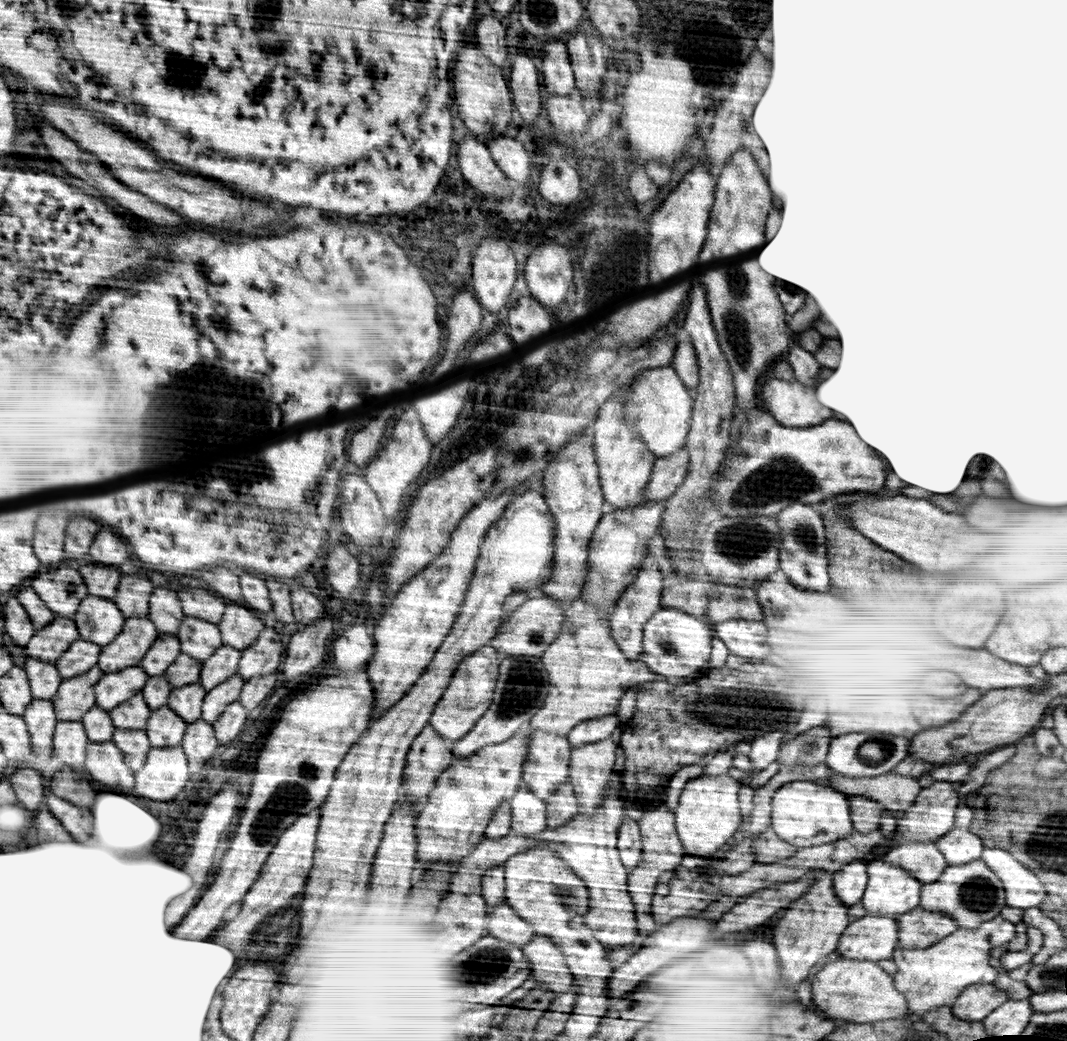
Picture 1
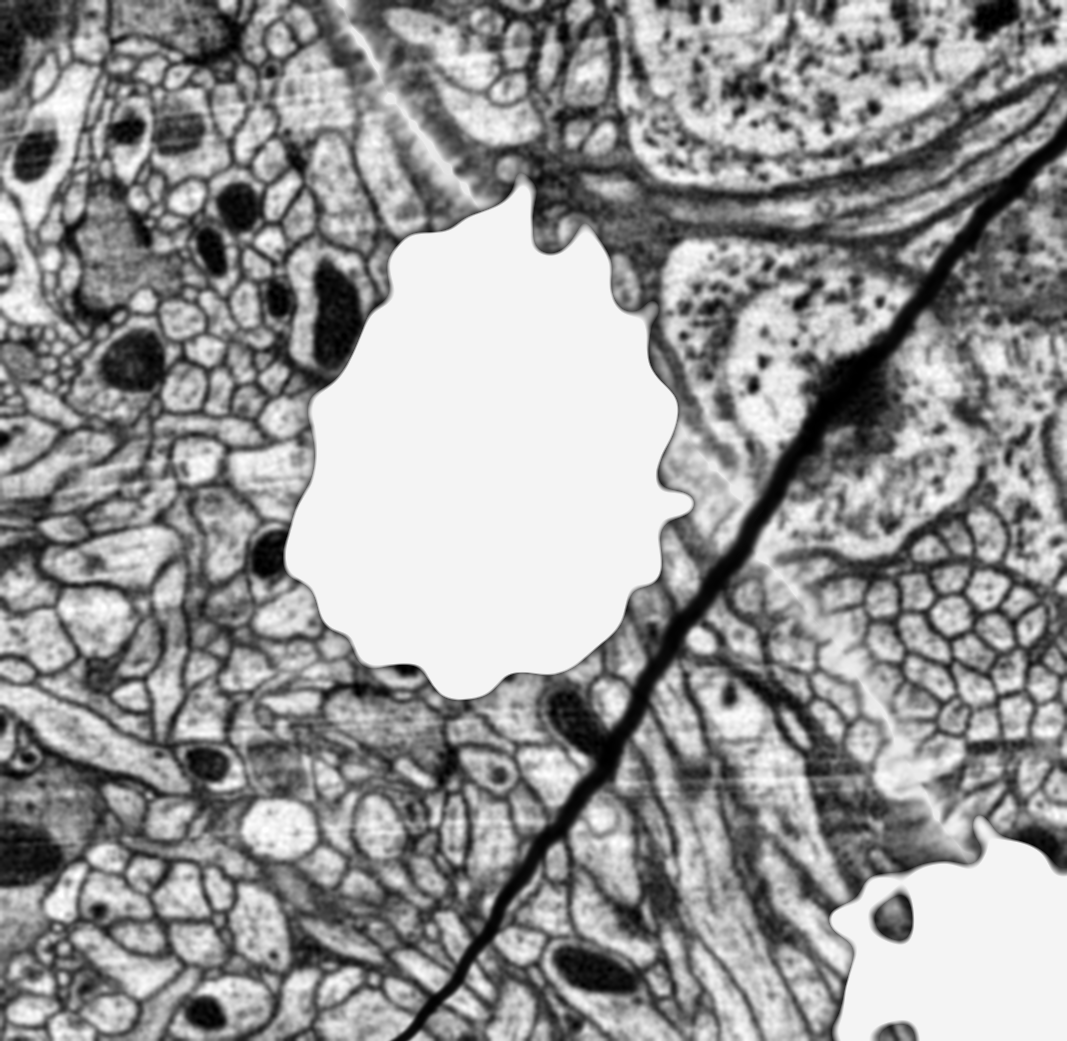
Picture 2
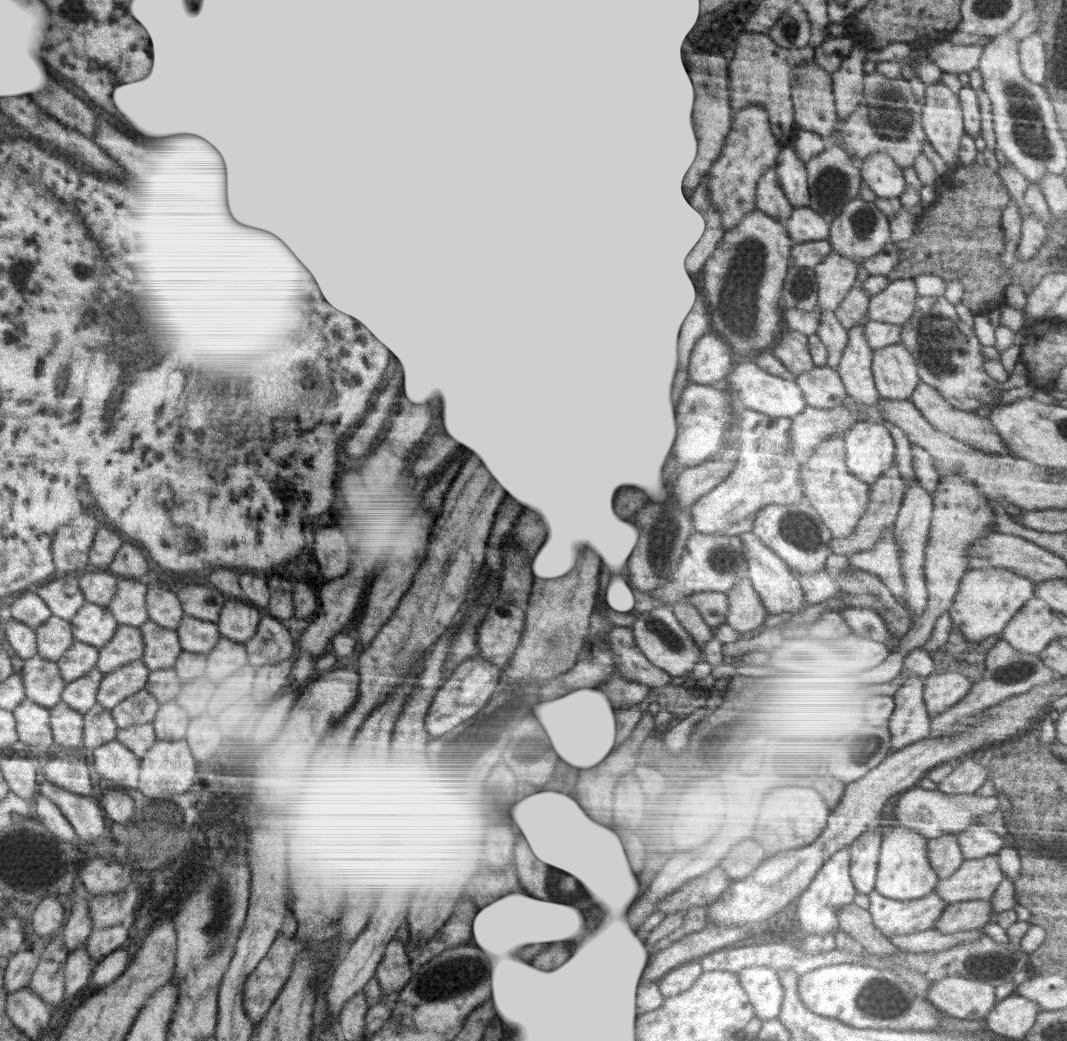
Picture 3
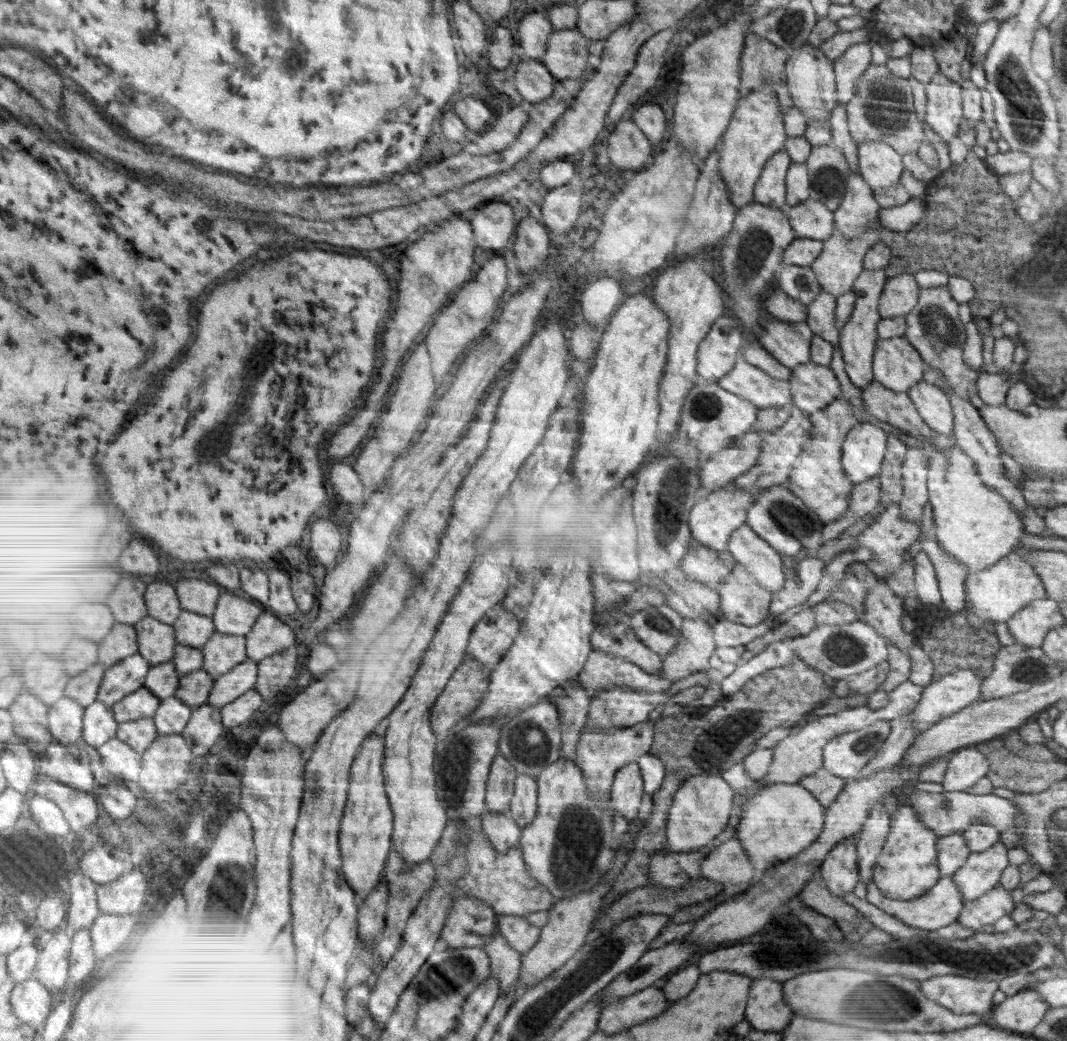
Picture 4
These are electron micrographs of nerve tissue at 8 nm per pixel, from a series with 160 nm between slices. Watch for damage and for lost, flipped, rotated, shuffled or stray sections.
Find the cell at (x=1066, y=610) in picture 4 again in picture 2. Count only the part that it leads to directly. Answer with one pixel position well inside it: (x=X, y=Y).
(x=22, y=587)

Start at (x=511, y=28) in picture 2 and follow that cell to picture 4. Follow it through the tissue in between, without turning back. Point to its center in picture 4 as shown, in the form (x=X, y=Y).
(x=534, y=30)

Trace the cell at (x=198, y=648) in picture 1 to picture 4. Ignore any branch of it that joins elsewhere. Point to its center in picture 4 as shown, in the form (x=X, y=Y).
(x=189, y=629)

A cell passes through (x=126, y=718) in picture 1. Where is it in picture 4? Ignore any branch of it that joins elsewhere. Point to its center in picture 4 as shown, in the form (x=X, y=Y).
(x=140, y=704)

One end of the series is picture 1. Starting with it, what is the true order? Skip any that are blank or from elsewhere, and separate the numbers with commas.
1, 2, 3, 4

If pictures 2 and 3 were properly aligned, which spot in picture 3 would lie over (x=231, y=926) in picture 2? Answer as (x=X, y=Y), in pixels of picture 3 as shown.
(x=849, y=912)

